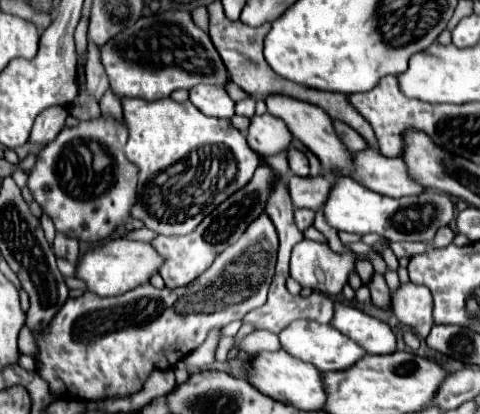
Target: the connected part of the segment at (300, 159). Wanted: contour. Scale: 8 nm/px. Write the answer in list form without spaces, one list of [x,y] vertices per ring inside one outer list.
[[[295,147],[289,149],[289,167],[299,177],[307,177],[309,175],[309,161],[307,161],[307,157],[301,151],[297,151]]]

